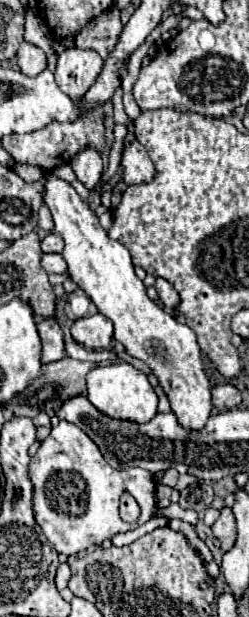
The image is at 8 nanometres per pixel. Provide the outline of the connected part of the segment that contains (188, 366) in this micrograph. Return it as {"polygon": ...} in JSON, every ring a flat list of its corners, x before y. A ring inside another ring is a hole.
{"polygon":[[46,172,42,198,54,218,54,232,64,240,62,256,68,264,70,278,90,296,98,312,114,322,114,338,126,346,126,352,152,368,180,424,186,428,202,428,210,418,212,402,210,382,202,368,202,352,196,334,146,296,146,286,134,274,130,252,118,240,108,236,100,226,98,216,70,182]]}

